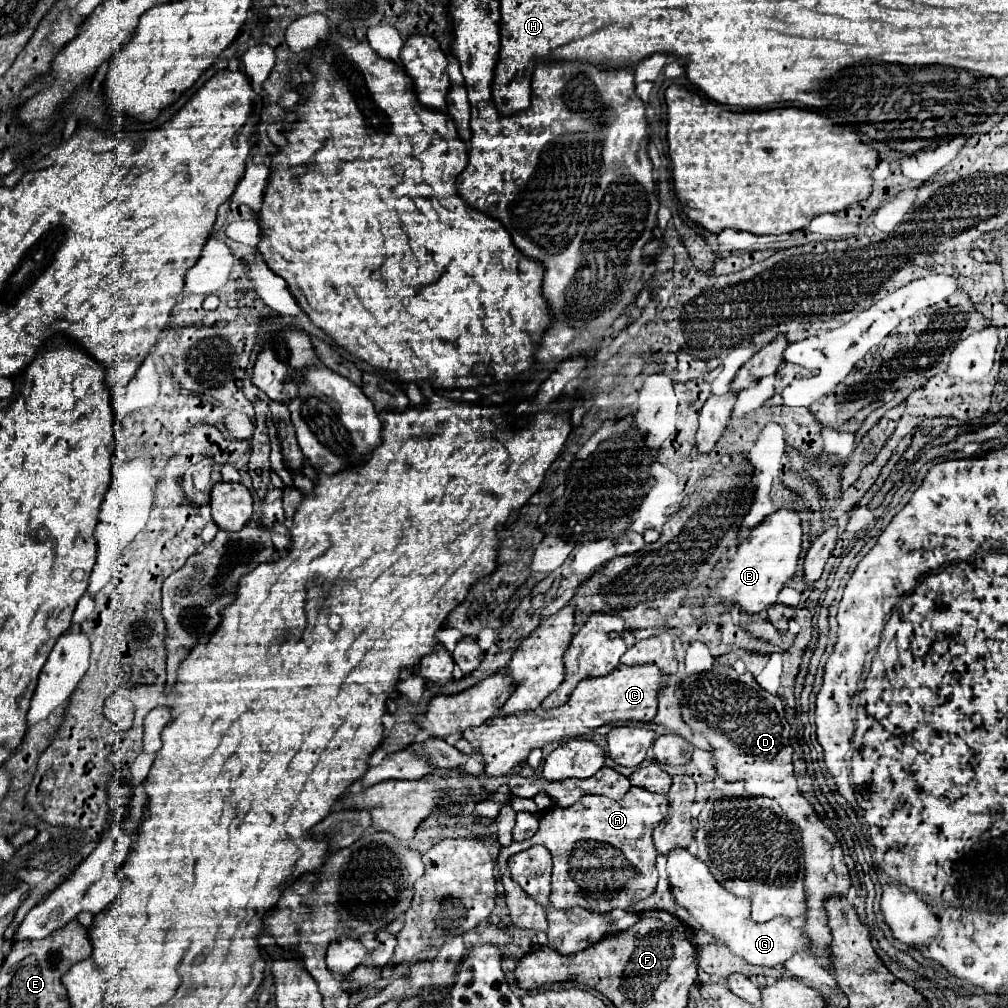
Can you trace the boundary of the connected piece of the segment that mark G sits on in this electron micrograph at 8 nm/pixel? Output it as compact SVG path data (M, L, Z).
M678 848L668 854L668 878L672 886L672 896L678 906L684 906L694 920L700 924L702 930L712 934L718 942L726 944L728 950L740 958L744 958L748 964L754 966L768 966L774 968L778 964L784 964L794 954L808 954L810 952L810 940L806 938L802 928L794 928L788 924L788 918L778 916L772 918L766 924L758 924L750 918L750 898L738 898L730 894L726 888L722 888L716 878L710 874L706 864L694 856L690 856L688 850Z

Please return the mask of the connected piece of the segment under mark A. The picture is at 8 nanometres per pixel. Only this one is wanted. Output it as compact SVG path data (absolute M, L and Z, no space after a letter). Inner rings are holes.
M632 786L622 800L590 796L590 806L578 802L570 808L554 806L546 810L530 840L512 842L512 846L502 848L498 856L498 870L502 872L512 922L518 928L528 930L546 930L548 926L546 908L536 904L508 872L508 858L534 844L548 848L554 862L552 890L548 898L554 910L570 910L574 906L582 906L592 912L610 912L616 908L626 910L634 902L652 896L658 882L658 852L652 842L652 830L668 816L668 804L670 800L666 796Z

